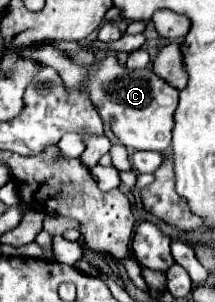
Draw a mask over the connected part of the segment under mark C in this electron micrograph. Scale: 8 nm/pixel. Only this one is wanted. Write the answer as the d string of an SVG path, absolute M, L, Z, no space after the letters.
M52 45L26 47L26 51L22 49L20 53L38 59L46 65L52 65L64 77L64 83L68 87L76 87L86 81L92 103L96 105L100 117L112 127L114 135L120 139L122 145L126 145L126 149L164 153L170 147L174 111L178 107L178 91L160 77L156 77L152 67L130 71L124 65L118 65L114 57L106 57L104 61L96 59L90 73L86 73L78 65L72 65L72 61L62 51L52 49Z

